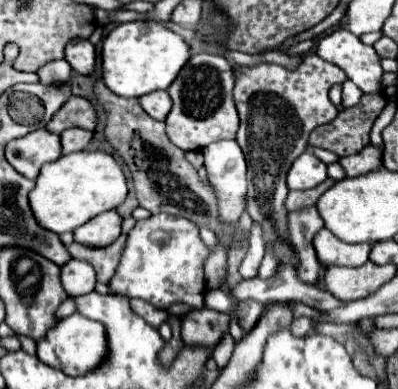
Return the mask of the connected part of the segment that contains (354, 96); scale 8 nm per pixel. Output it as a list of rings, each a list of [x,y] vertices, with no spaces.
[[[346,81],[344,83],[344,91],[342,91],[342,105],[344,107],[352,107],[352,105],[356,105],[360,101],[362,95],[364,93],[362,93],[360,87],[356,87],[352,81]]]

